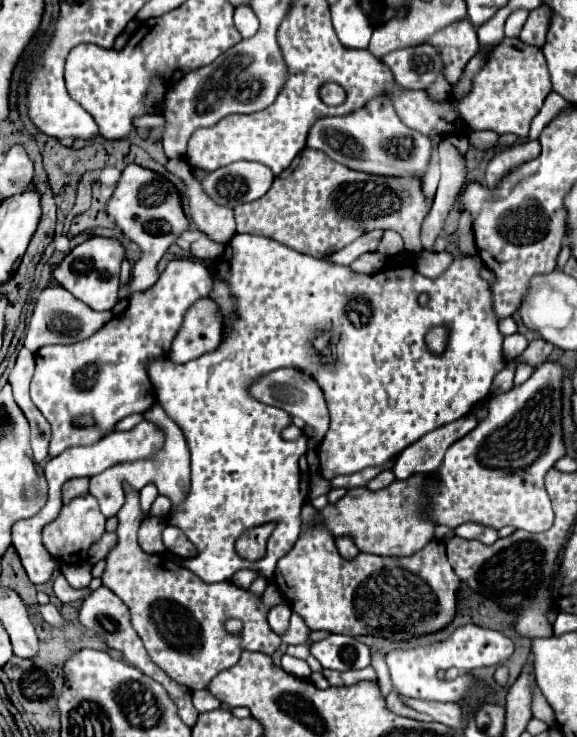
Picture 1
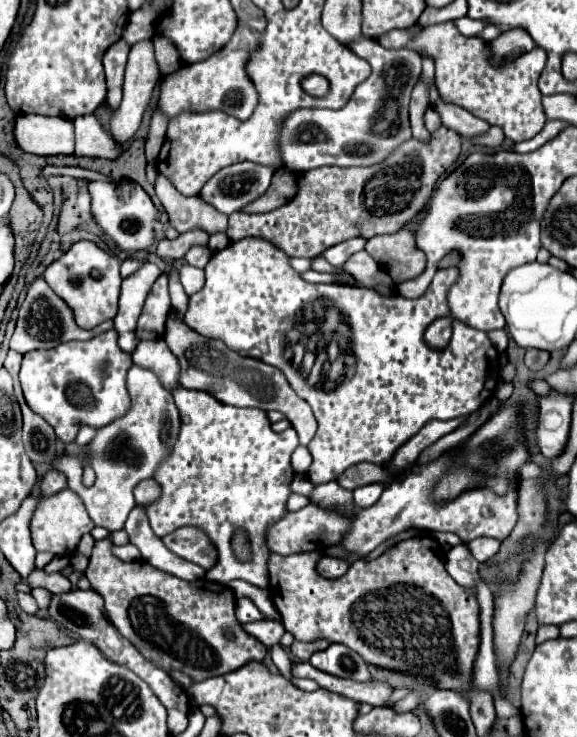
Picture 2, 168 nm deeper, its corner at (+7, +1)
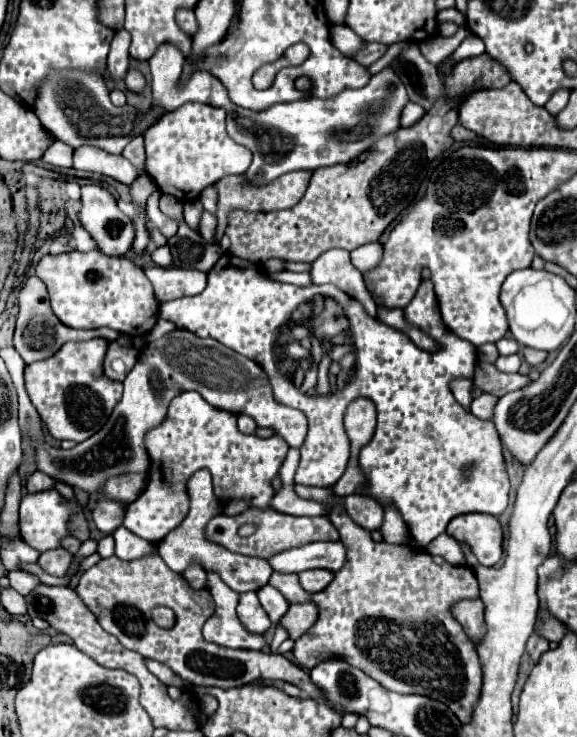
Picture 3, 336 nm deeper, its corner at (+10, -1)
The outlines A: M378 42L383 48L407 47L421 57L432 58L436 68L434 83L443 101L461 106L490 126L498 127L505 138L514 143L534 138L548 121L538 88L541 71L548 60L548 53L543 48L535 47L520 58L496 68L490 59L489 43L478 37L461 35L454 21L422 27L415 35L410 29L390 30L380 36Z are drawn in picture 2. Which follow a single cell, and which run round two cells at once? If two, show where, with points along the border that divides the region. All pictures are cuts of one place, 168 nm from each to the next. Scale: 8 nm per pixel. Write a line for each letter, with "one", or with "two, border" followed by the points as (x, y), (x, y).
A: one

